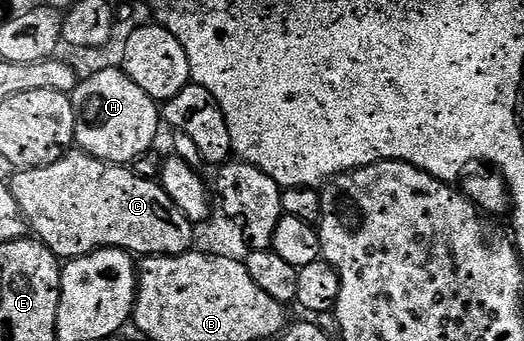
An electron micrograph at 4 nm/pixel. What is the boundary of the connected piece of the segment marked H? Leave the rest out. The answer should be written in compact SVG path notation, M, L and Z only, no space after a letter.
M101 69L89 78L78 80L72 93L75 119L76 148L80 152L91 155L97 161L105 161L108 165L132 166L139 155L150 152L154 148L153 140L157 137L157 128L162 128L163 113L158 102L152 101L138 87L124 69Z

